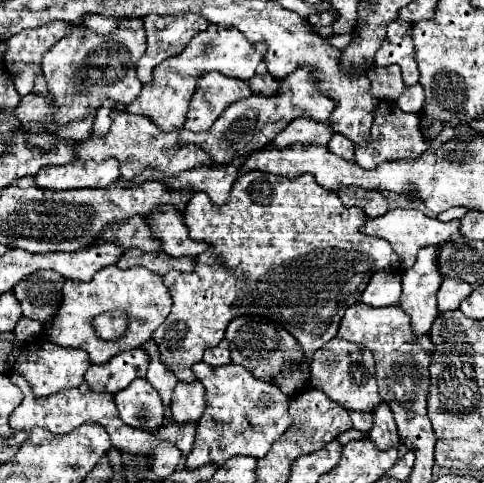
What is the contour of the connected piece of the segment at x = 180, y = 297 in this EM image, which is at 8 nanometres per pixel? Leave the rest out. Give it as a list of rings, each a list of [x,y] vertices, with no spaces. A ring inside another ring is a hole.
[[[250,171],[238,177],[238,183],[234,183],[230,193],[230,201],[222,207],[214,207],[202,191],[190,199],[184,211],[184,223],[190,237],[194,241],[210,243],[212,249],[196,257],[192,273],[170,271],[164,275],[164,283],[170,289],[174,303],[170,315],[152,337],[160,351],[158,359],[184,383],[196,381],[192,365],[202,361],[206,349],[224,339],[230,319],[246,313],[262,315],[276,323],[280,321],[298,339],[306,357],[312,357],[314,351],[336,337],[344,309],[360,301],[370,277],[386,267],[394,271],[402,267],[388,241],[360,231],[366,213],[360,207],[344,207],[340,197],[334,191],[320,187],[310,173],[286,179],[264,171]]]

